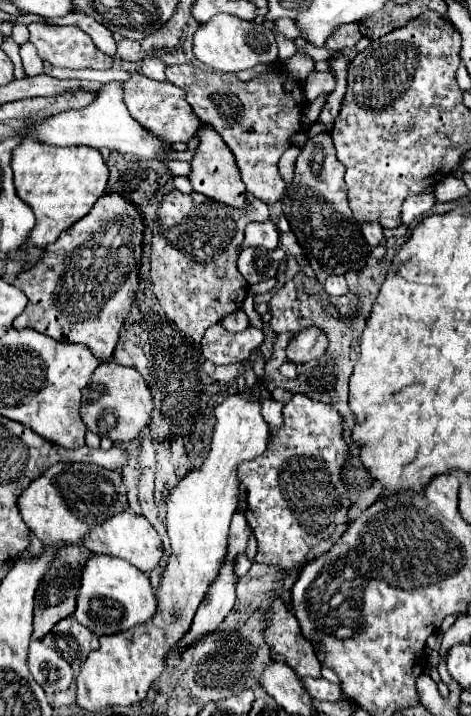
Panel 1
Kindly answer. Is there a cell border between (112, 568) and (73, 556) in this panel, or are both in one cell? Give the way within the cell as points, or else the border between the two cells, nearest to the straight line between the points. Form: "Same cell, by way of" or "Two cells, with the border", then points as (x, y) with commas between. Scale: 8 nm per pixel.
Two cells, with the border (73, 616), (74, 611), (76, 610), (76, 597), (80, 586), (80, 573), (83, 569), (84, 561), (87, 560), (91, 552)

